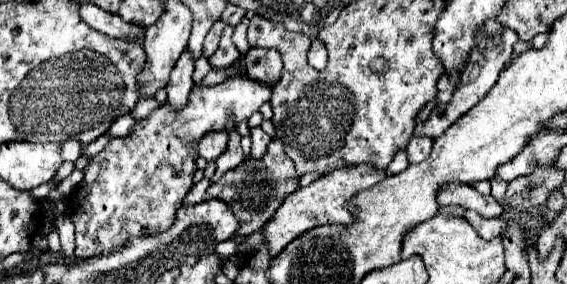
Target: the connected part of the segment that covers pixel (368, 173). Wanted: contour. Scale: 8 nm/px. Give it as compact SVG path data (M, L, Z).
M356 164L356 166L344 166L344 168L336 168L324 176L320 176L316 182L312 182L306 188L298 188L296 192L292 192L282 206L278 208L278 212L270 218L270 222L264 226L266 230L266 244L270 246L270 254L276 256L280 254L286 244L290 244L294 238L298 238L300 234L316 228L316 226L324 226L324 224L340 224L340 226L350 226L356 216L346 208L346 204L362 190L372 188L374 184L382 182L386 178L386 170L378 170L372 164Z

